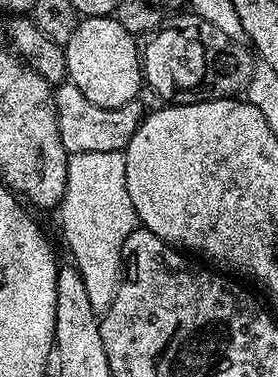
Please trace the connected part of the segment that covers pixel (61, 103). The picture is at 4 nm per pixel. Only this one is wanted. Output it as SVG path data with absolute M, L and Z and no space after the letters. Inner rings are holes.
M64 81L54 88L55 116L57 117L57 133L61 145L67 150L68 156L77 153L113 153L123 151L129 145L133 133L137 133L139 122L143 119L145 108L139 101L126 103L120 107L102 107L93 105L69 81Z

